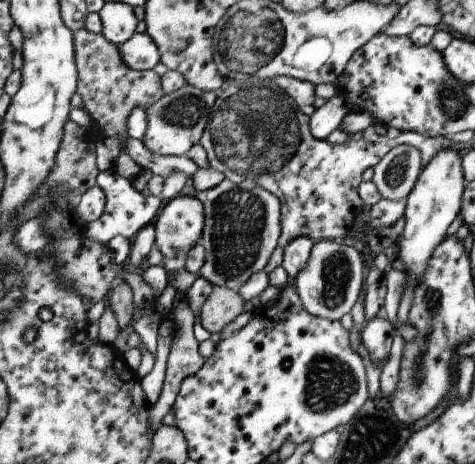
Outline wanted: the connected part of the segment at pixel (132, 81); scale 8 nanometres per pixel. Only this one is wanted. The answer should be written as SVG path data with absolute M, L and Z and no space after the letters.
M84 27L72 33L74 63L76 66L76 92L81 97L82 108L101 126L105 137L117 137L123 142L127 137L125 119L132 108L145 110L163 92L160 78L151 71L134 71L127 68L118 57L116 45L99 33L93 34Z

